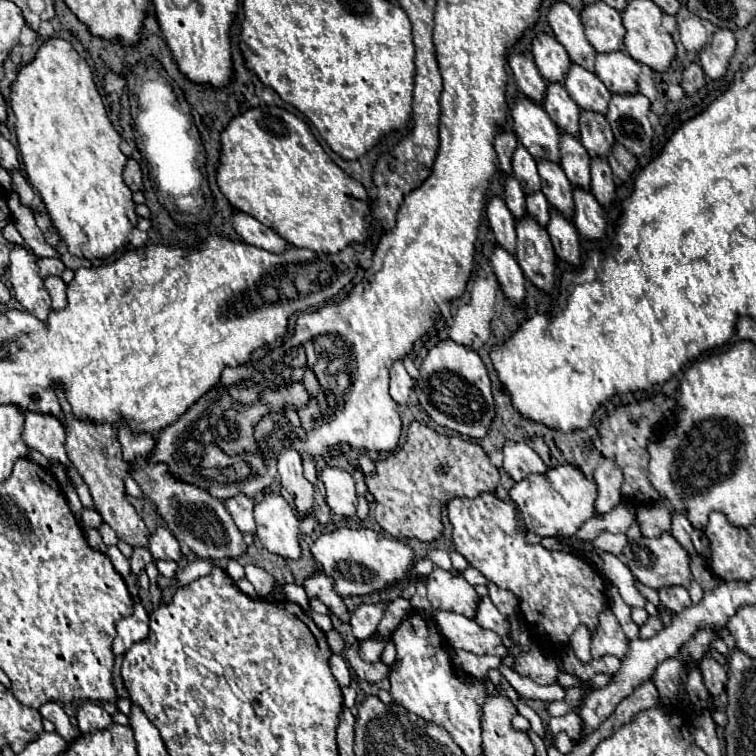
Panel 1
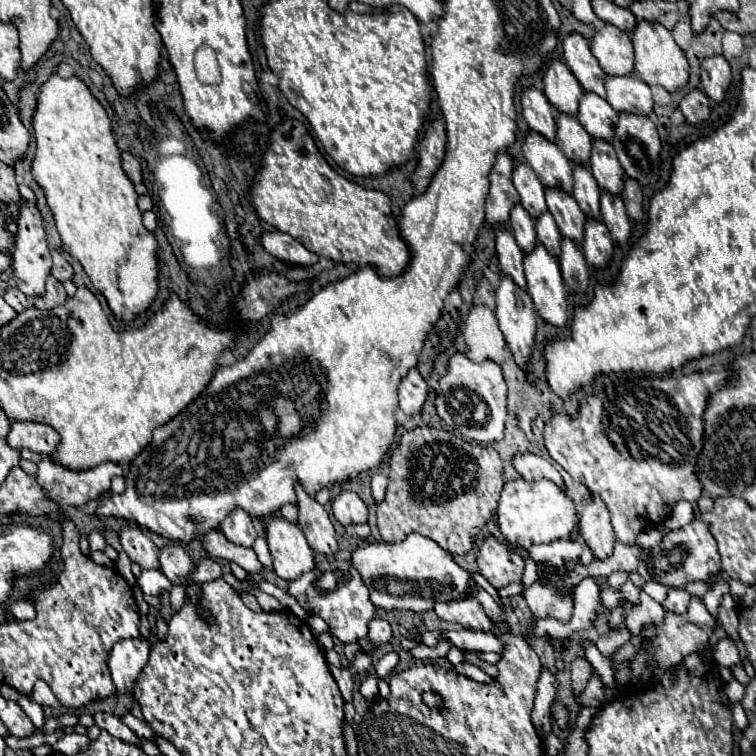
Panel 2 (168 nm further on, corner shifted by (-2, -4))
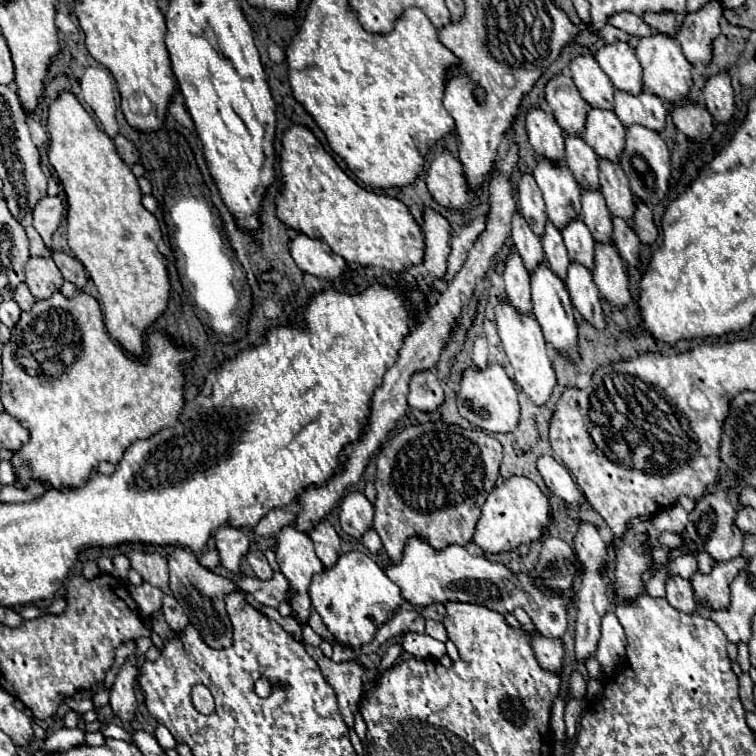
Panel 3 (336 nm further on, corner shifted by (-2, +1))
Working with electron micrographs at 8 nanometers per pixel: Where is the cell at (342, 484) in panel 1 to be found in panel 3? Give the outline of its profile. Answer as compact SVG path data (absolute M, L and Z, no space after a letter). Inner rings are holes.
M349 493L345 495L341 507L339 507L339 521L341 529L355 539L361 539L361 535L369 529L373 529L373 505L363 493Z

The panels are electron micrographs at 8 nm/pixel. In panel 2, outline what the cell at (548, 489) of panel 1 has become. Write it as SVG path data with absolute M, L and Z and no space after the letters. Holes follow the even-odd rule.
M543 478L543 480L513 480L507 482L501 498L499 498L499 528L501 534L505 536L505 540L513 546L513 548L531 548L535 544L543 544L543 542L551 542L557 538L571 538L571 532L577 526L577 508L573 504L573 500L565 494L563 488L559 488L555 482Z

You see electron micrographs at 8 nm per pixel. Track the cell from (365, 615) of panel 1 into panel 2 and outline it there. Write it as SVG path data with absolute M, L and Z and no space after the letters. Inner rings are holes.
M375 620L373 624L371 624L371 632L369 632L369 640L373 642L373 644L383 644L383 640L389 636L389 628L387 628L387 624L383 622L383 620Z

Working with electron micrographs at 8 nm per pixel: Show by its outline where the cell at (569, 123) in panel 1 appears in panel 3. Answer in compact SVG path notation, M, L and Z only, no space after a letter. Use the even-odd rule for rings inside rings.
M565 137L565 165L571 169L581 189L599 191L599 161L581 137Z

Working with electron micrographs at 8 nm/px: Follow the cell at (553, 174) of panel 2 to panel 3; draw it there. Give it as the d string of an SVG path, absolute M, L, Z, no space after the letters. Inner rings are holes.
M545 159L537 161L537 167L533 171L533 177L543 193L545 205L547 205L547 215L549 221L561 231L565 225L569 225L571 221L575 221L581 215L581 189L573 177L573 173L565 167L565 165L551 165Z

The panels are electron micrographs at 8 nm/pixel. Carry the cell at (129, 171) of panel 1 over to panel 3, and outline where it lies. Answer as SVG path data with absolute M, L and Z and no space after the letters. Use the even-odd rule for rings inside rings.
M115 135L113 141L115 141L115 145L117 145L119 157L121 157L127 165L133 165L133 163L139 161L139 151L135 149L135 145L133 145L129 139L125 139L123 135Z

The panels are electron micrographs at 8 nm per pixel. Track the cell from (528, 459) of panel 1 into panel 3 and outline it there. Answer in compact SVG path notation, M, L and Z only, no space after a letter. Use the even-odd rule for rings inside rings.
M551 455L539 457L537 469L539 469L541 477L545 479L545 485L559 499L563 499L569 505L581 505L583 503L583 491L577 487L571 473L563 465L559 465Z

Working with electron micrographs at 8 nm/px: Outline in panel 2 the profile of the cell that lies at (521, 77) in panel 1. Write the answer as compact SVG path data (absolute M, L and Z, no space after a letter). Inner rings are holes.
M525 88L521 94L523 118L531 130L545 134L545 138L555 140L555 108L537 88Z

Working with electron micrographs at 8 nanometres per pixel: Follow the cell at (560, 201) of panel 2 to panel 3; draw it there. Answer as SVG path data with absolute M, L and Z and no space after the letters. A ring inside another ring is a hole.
M581 219L571 221L563 231L565 247L569 251L569 259L573 263L581 263L589 271L593 271L593 257L595 257L595 241Z

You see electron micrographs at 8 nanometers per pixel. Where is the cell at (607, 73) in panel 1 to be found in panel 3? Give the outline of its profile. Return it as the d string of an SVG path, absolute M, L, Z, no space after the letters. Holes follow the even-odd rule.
M615 91L615 113L625 127L643 125L657 133L661 133L665 129L667 109L665 109L663 101L655 95L651 95L649 91L643 91L637 97Z

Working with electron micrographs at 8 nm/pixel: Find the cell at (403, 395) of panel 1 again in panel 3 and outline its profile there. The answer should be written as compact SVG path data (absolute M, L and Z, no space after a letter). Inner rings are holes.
M423 371L421 375L425 379L419 385L413 383L413 387L411 387L409 395L407 395L407 403L413 409L419 409L419 411L437 411L445 403L443 387L441 387L439 379L431 371Z

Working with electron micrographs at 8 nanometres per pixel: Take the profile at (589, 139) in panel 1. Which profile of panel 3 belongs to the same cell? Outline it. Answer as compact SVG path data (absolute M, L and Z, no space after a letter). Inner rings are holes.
M599 161L599 183L605 203L613 217L621 217L633 227L633 193L629 189L629 179L621 173L621 165L613 161Z

